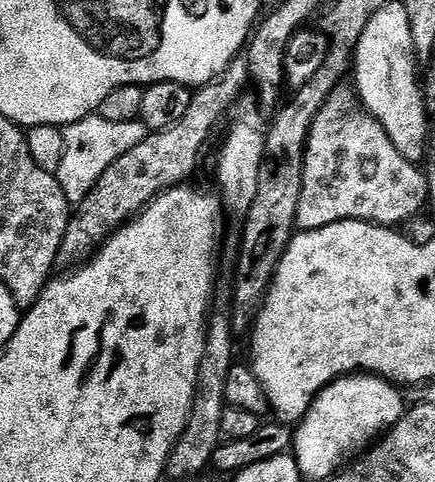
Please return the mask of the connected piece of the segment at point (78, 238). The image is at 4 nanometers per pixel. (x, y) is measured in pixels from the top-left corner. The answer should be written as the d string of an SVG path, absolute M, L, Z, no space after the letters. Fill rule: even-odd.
M246 56L236 57L219 78L192 92L189 111L185 111L181 123L156 133L148 132L146 139L137 143L133 151L125 151L121 159L116 159L105 170L105 175L101 175L97 181L97 187L93 187L93 191L72 212L59 252L57 265L60 270L67 271L90 261L99 246L132 217L142 213L153 198L159 197L167 189L178 189L192 180L190 177L199 165L199 156L211 132L222 123L223 116L230 111L239 92L249 85L250 76L251 68L247 65Z

